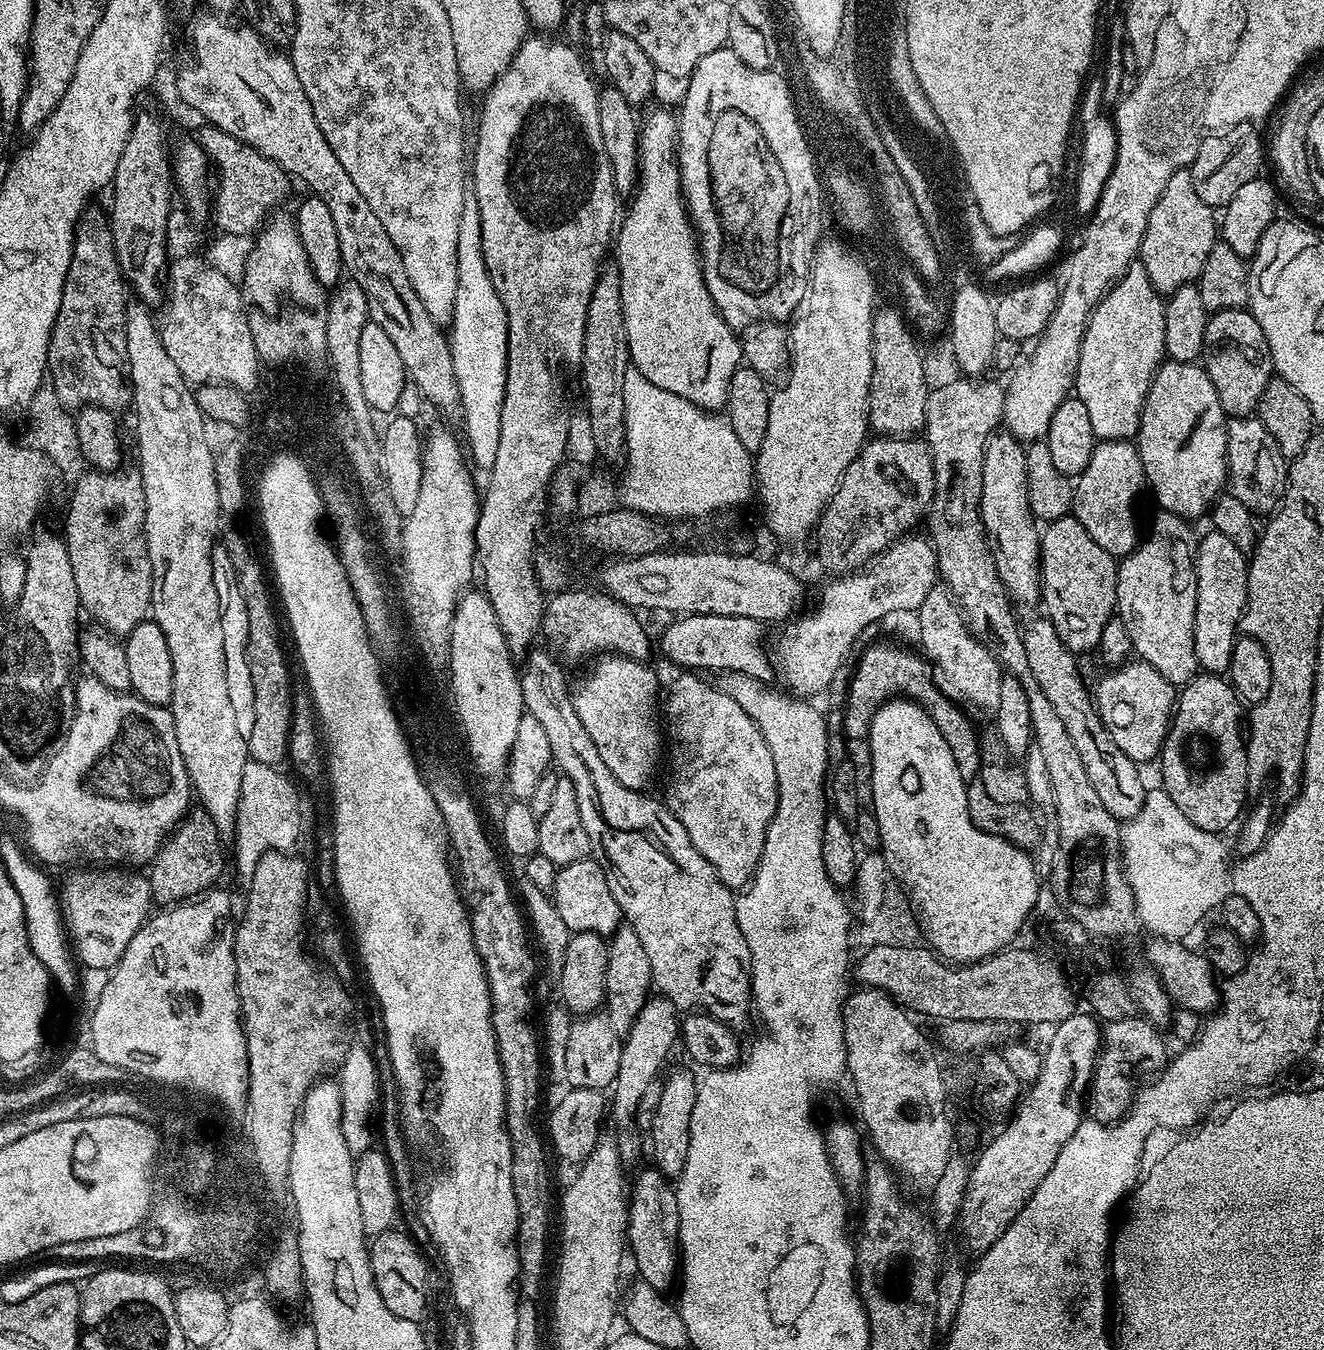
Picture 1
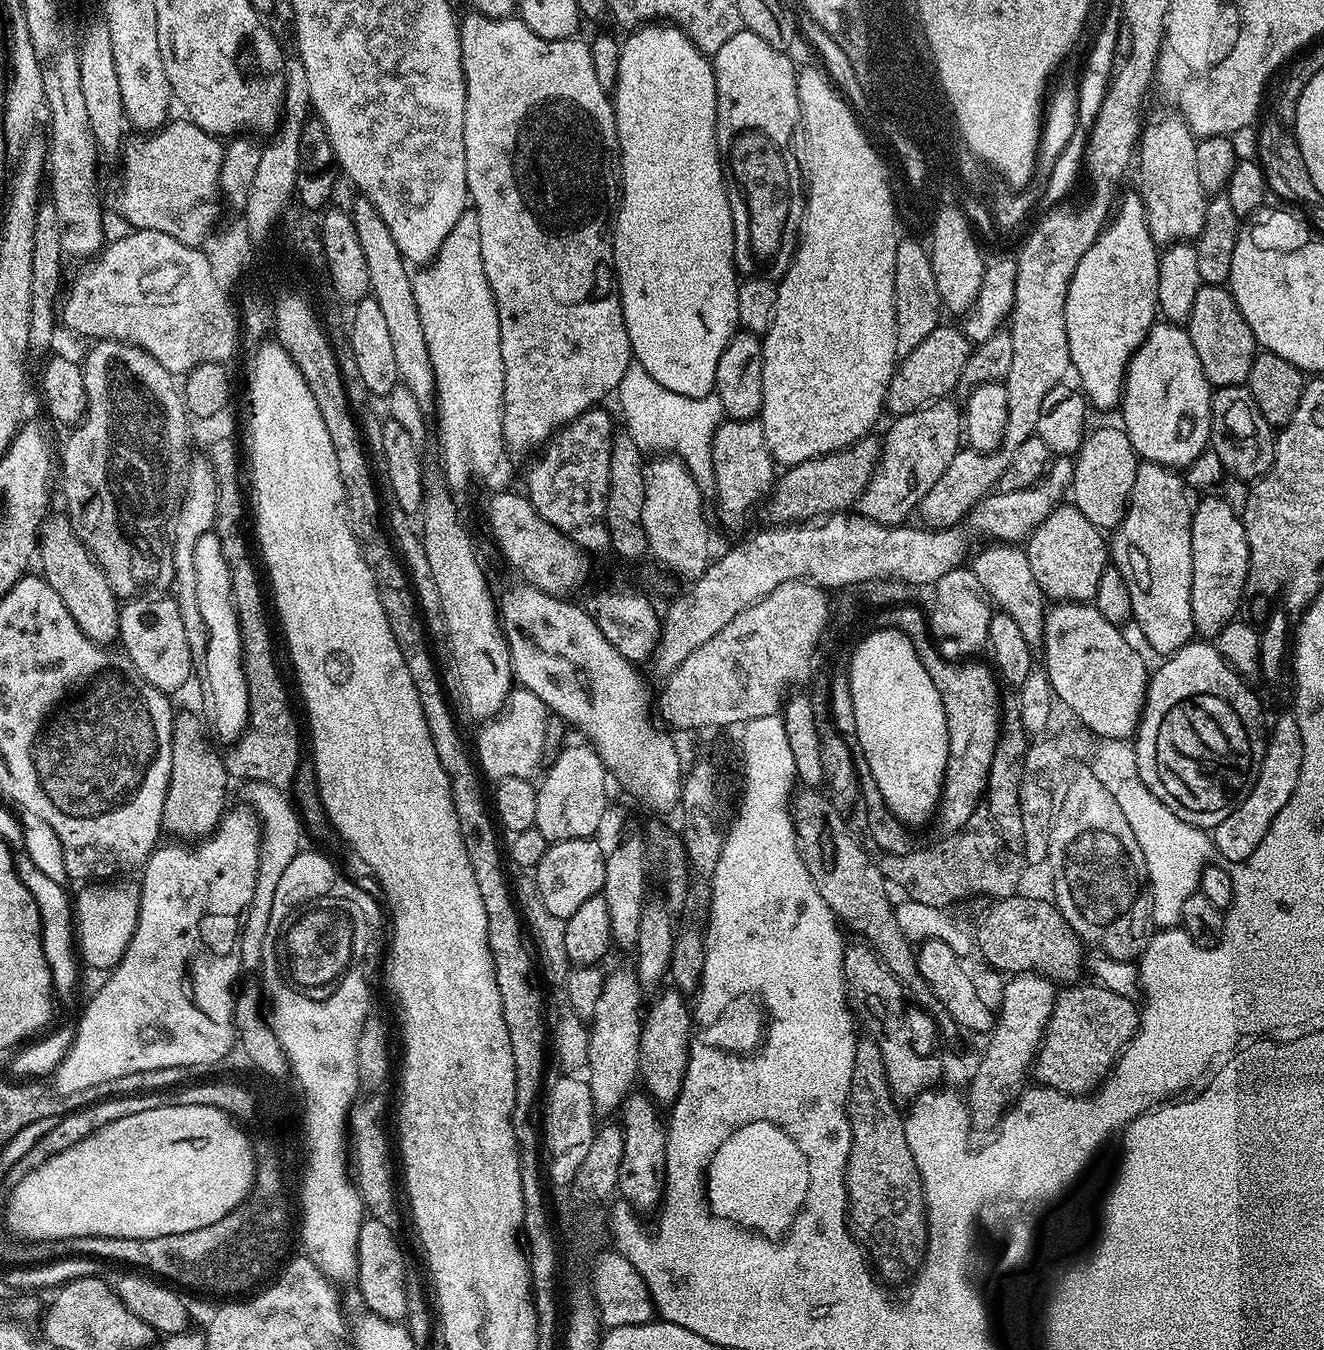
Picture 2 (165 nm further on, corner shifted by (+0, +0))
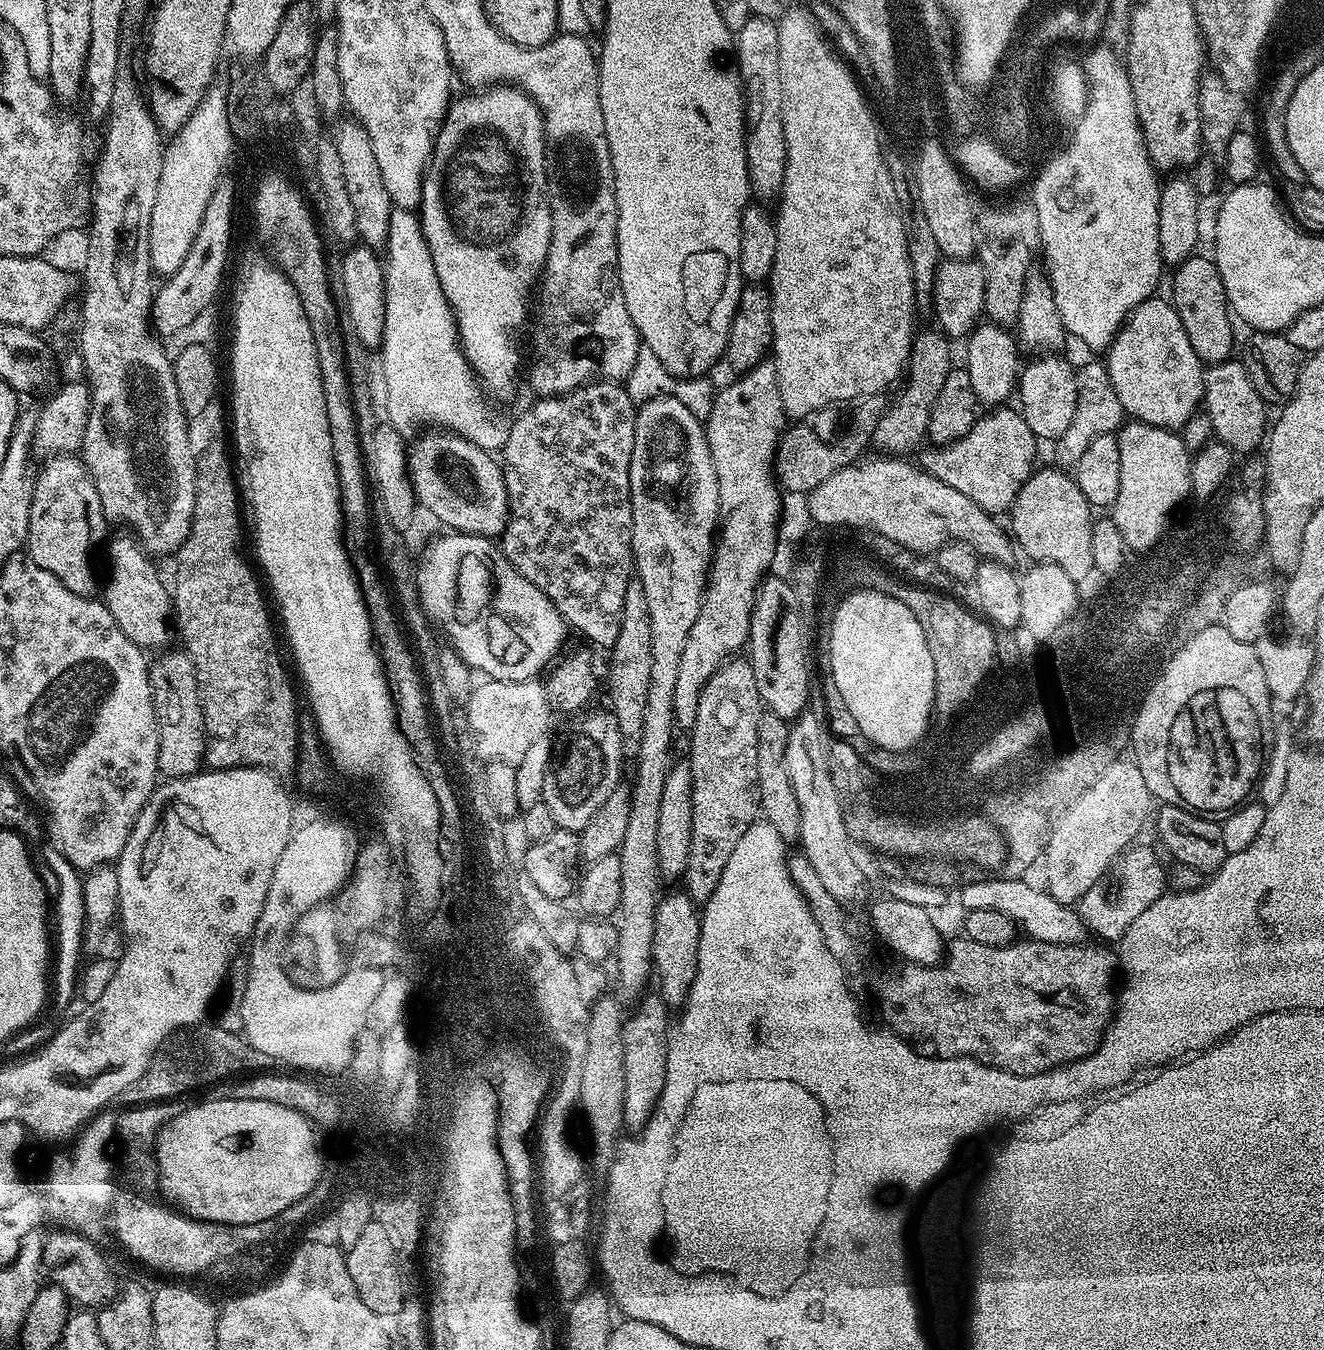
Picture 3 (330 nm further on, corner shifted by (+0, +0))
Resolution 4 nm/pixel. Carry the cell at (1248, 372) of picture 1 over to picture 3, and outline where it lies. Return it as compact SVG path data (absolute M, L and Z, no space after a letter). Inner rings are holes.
M1194 254L1188 260L1175 265L1172 276L1172 309L1182 318L1182 330L1186 330L1186 338L1190 338L1190 346L1194 346L1194 354L1205 365L1221 364L1229 359L1232 352L1232 324L1234 316L1228 306L1226 290L1222 286L1222 274L1218 270L1215 259L1211 255Z

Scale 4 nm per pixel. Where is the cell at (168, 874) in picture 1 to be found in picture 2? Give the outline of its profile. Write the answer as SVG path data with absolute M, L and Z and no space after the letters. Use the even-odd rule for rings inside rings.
M177 711L172 717L170 782L160 826L165 833L173 832L176 835L173 837L180 842L199 842L211 836L229 803L230 777L224 768L224 757L212 749L213 741L206 731L205 721L197 716L192 712Z

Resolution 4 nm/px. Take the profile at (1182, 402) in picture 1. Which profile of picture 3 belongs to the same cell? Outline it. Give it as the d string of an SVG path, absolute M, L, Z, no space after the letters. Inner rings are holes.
M1156 299L1143 300L1128 315L1124 325L1120 327L1120 333L1112 339L1111 348L1107 349L1106 363L1110 382L1118 394L1118 402L1122 402L1125 413L1133 421L1169 430L1180 430L1201 407L1206 368L1198 358L1198 354L1194 354L1194 346L1190 346L1186 330L1182 330L1182 318L1178 318L1178 314L1167 299Z

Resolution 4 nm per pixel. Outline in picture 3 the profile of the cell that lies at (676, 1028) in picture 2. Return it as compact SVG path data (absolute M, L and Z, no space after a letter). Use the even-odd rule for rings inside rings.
M686 894L668 896L659 901L654 918L652 943L652 970L654 980L660 983L658 995L669 1009L679 1009L688 999L688 992L696 977L698 942L700 941L701 913L695 910Z

